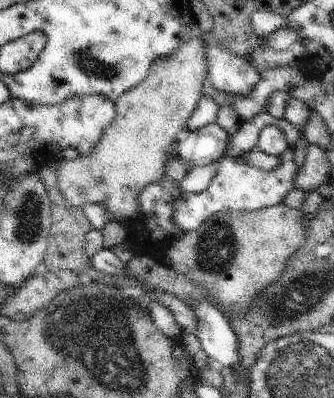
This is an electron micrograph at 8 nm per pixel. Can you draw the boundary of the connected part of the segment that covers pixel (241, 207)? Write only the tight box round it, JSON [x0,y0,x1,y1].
[174,154,299,233]

